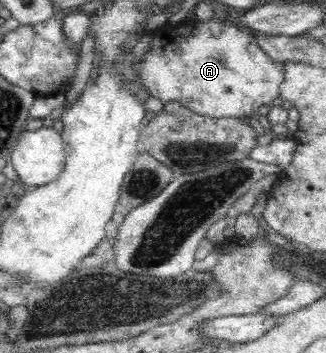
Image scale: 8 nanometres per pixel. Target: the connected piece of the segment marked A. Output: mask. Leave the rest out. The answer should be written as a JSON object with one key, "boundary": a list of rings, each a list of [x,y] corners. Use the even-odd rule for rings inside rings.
{"boundary":[[[185,19],[167,25],[171,25],[171,28],[159,28],[151,34],[154,37],[151,54],[143,56],[135,66],[137,80],[147,86],[149,94],[159,98],[164,106],[169,101],[177,101],[177,104],[183,105],[185,109],[191,109],[203,117],[241,119],[241,116],[258,114],[258,108],[263,104],[271,104],[280,95],[280,86],[284,82],[285,69],[288,67],[284,66],[283,62],[269,58],[264,50],[257,46],[255,38],[249,32],[239,30],[235,24],[225,24],[221,20],[199,22]]]}

